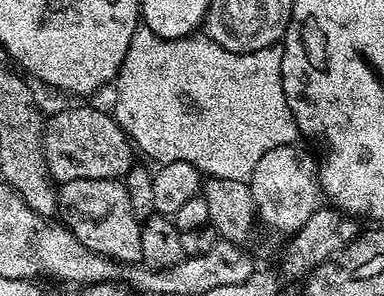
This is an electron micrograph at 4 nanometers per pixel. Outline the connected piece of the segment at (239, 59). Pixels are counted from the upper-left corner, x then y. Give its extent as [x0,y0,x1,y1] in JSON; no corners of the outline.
[114,27,301,181]

